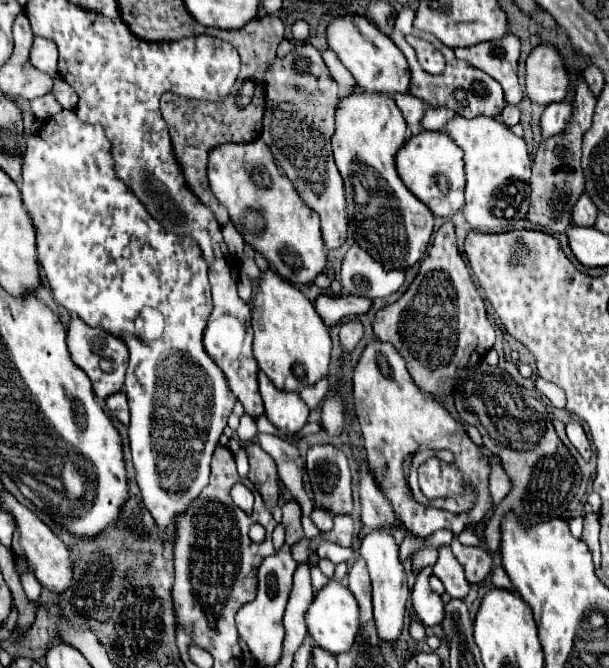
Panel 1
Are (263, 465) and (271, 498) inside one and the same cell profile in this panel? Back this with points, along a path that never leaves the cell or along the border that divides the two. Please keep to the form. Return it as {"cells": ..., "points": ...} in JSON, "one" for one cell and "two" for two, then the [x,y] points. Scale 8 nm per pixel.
{"cells":"one","points":[[272,477]]}

